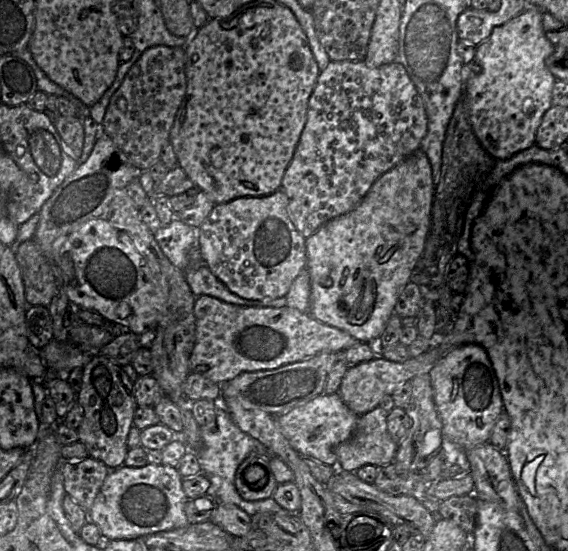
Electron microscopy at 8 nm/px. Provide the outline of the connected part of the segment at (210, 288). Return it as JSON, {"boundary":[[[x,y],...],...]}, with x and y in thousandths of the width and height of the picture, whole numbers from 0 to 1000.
{"boundary":[[[363,481],[335,485],[324,494],[327,510],[345,539],[364,535],[398,550],[451,559],[493,559],[505,552],[504,539],[488,543],[465,541],[461,544],[428,543],[405,530],[398,519],[375,499]]]}

